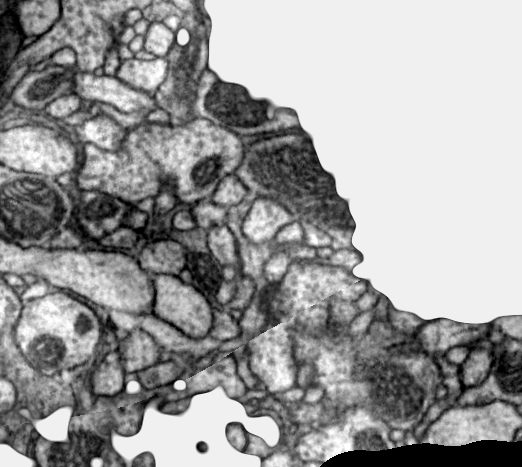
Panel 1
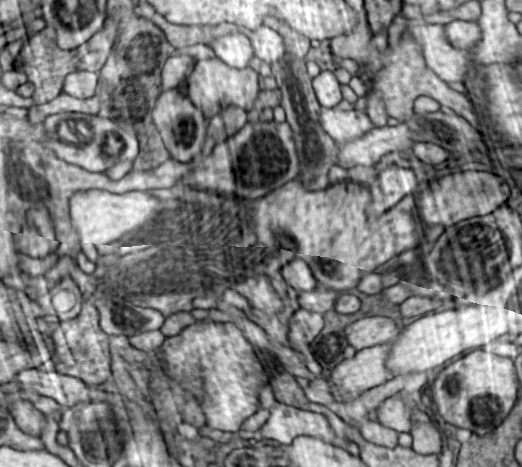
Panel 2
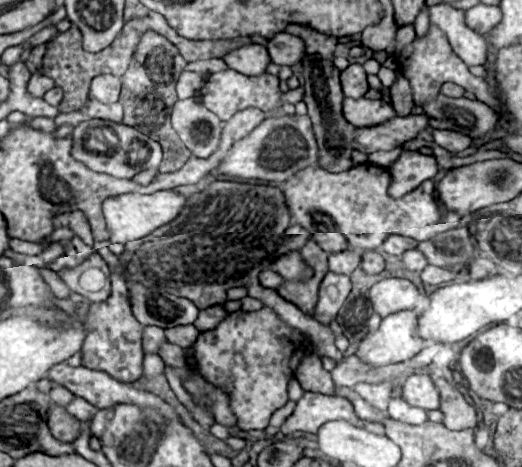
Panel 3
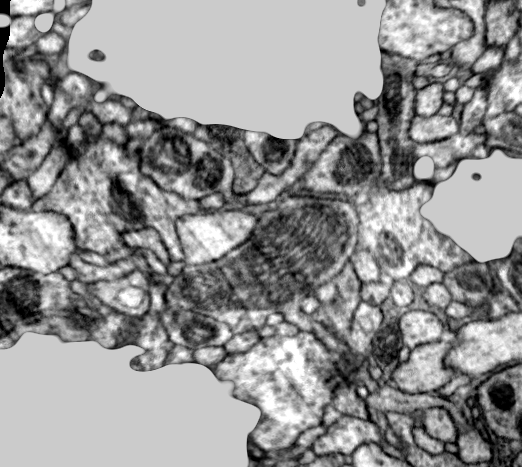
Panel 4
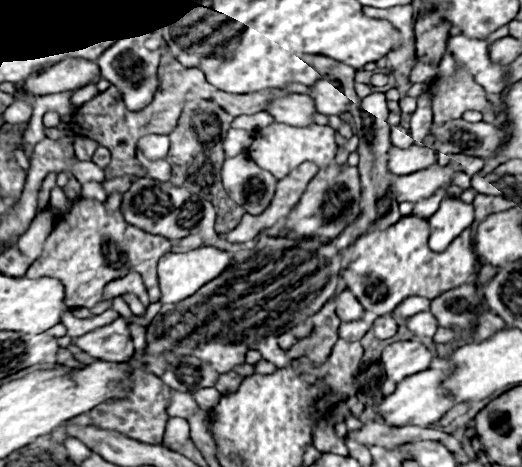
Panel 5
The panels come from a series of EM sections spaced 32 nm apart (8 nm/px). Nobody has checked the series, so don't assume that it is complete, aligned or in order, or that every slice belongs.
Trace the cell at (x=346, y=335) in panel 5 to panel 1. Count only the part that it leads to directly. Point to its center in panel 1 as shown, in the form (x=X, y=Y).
(x=205, y=215)

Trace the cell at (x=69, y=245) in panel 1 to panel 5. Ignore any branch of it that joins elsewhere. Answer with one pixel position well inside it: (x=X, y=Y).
(x=488, y=323)

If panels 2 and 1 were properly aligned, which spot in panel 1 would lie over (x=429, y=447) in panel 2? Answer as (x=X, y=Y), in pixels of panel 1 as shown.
(x=105, y=388)

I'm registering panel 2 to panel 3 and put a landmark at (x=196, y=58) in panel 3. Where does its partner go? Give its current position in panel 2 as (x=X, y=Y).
(x=183, y=43)

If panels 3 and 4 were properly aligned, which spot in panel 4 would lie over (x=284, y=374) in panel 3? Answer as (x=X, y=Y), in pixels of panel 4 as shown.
(x=320, y=395)

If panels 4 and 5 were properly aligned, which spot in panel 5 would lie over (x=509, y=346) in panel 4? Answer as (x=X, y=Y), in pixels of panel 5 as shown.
(x=503, y=368)

